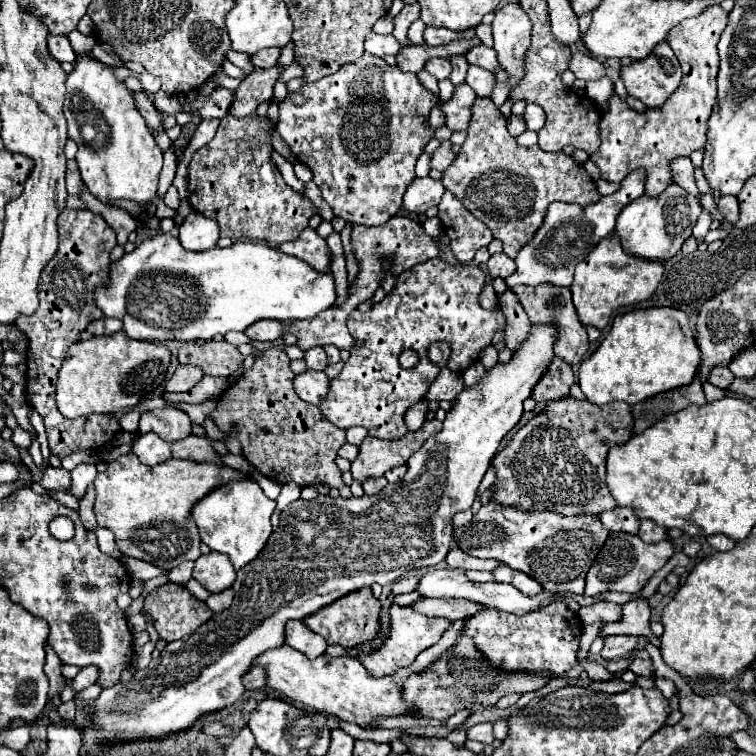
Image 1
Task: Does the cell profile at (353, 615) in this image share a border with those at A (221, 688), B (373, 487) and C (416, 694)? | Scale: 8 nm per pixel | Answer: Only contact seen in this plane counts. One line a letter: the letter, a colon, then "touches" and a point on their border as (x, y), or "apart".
A: touches (335, 600)
B: apart
C: apart

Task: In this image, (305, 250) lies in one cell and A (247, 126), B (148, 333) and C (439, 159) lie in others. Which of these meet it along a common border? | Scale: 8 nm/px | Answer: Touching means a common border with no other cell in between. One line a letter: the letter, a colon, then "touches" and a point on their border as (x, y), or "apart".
A: touches (295, 239)
B: touches (302, 261)
C: apart

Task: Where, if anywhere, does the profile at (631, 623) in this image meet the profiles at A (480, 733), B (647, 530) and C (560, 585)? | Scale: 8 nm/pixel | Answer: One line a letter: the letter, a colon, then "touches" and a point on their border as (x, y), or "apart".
A: apart
B: apart
C: apart

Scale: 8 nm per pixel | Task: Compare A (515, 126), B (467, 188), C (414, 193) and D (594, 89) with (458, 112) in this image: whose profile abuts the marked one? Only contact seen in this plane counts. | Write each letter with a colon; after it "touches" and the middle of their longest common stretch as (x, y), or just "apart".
A: apart
B: touches (470, 113)
C: apart
D: apart

